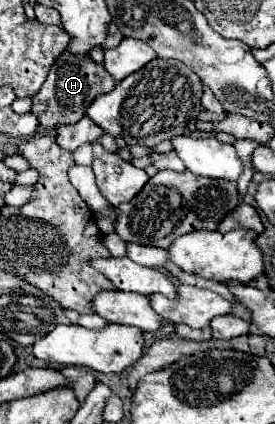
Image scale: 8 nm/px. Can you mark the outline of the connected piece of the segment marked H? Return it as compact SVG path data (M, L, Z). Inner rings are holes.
M60 55L56 63L52 65L42 89L32 97L32 113L38 117L40 125L46 129L52 129L56 125L64 123L76 123L86 115L88 105L100 95L114 89L114 79L108 75L108 71L102 65L96 65L92 59L76 59L74 55Z

